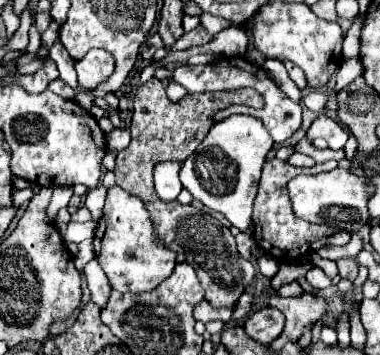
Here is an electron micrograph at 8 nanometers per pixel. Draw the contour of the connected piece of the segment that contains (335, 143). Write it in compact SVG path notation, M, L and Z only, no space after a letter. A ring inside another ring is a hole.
M319 115L319 117L313 121L313 125L307 129L305 137L307 137L309 141L313 141L313 139L317 139L317 137L323 137L323 139L329 143L331 149L343 149L345 143L347 143L347 133L345 133L333 119L329 119L329 117L325 117L325 115Z

